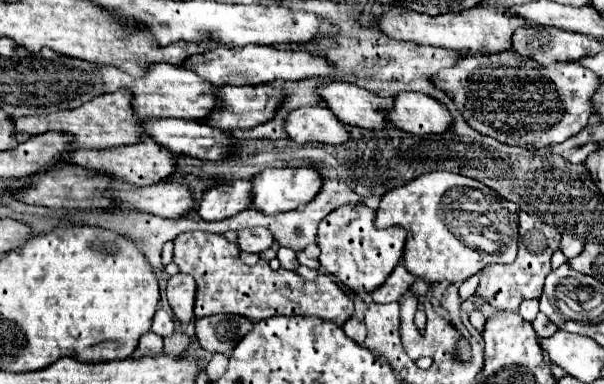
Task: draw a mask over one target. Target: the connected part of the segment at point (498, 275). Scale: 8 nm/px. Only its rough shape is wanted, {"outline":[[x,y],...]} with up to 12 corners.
{"outline":[[519,211],[519,253],[487,265],[477,297],[497,311],[539,299],[561,233]]}

